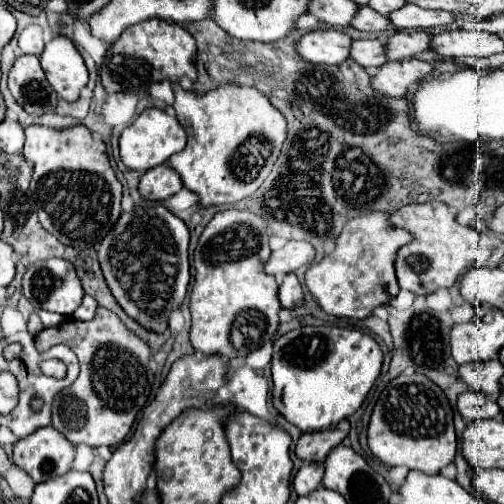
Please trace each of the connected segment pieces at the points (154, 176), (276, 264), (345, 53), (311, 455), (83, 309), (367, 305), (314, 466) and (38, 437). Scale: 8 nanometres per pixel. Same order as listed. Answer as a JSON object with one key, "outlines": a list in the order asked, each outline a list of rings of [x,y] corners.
{"outlines":[[[[167,163],[153,167],[141,175],[139,193],[143,199],[149,201],[163,201],[183,189],[183,181],[175,169],[171,169]]],[[[289,241],[283,249],[271,253],[271,259],[265,265],[265,271],[275,277],[281,277],[305,265],[311,265],[313,259],[315,259],[315,249],[307,241]]],[[[317,29],[301,37],[297,51],[305,61],[321,65],[339,65],[349,59],[351,37],[339,29]]],[[[343,419],[333,429],[303,433],[297,441],[295,455],[303,461],[325,461],[331,449],[335,449],[349,435],[349,421]]],[[[89,295],[83,297],[83,303],[79,305],[79,309],[73,313],[73,319],[79,319],[79,321],[89,321],[93,315],[95,315],[95,309],[97,309],[97,301]]],[[[373,211],[349,219],[337,237],[333,253],[325,255],[317,265],[311,265],[305,273],[305,283],[321,309],[335,317],[365,319],[377,305],[399,293],[395,275],[395,255],[399,247],[413,241],[413,235],[403,227],[395,227],[389,221],[389,213]]],[[[303,463],[293,479],[293,487],[299,495],[307,495],[323,485],[325,465],[323,463]]],[[[51,425],[41,427],[13,449],[13,463],[27,471],[35,483],[55,479],[73,469],[75,445],[69,443]]]]}

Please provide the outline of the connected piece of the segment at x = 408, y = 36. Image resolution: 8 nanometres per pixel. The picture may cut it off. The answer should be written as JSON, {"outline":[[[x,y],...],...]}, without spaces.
{"outline":[[[397,31],[387,39],[385,47],[391,61],[411,59],[417,53],[431,49],[431,35],[427,31]]]}

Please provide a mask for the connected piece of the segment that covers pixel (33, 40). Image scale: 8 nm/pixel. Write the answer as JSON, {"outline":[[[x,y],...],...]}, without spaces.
{"outline":[[[29,25],[19,35],[19,47],[23,53],[29,55],[41,55],[45,41],[43,41],[43,29],[39,25]]]}

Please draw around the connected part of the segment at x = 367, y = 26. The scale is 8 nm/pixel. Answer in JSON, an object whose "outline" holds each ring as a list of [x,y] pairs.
{"outline":[[[365,5],[361,7],[361,11],[357,11],[351,25],[361,31],[385,31],[391,25],[391,21],[385,15],[379,15],[377,11],[373,11],[369,5]]]}

